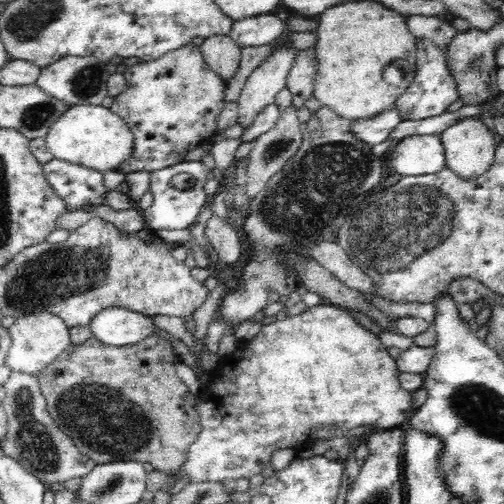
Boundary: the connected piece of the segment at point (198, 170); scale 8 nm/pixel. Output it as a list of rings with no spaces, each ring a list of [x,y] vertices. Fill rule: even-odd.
[[[180,162],[175,166],[156,170],[151,176],[151,192],[154,192],[154,202],[152,202],[148,212],[150,228],[157,230],[182,230],[190,228],[196,224],[199,214],[208,202],[208,195],[204,193],[204,185],[207,182],[208,168],[200,162]],[[178,174],[191,174],[196,178],[196,184],[189,189],[176,189],[170,185],[172,176]]]

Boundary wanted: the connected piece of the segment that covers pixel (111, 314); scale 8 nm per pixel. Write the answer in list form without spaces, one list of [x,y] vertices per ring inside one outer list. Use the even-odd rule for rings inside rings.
[[[117,307],[106,308],[89,324],[92,334],[108,346],[134,345],[154,335],[156,328],[149,315]]]

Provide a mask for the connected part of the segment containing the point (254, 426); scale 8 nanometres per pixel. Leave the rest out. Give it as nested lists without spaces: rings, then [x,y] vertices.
[[[335,305],[314,306],[299,315],[263,325],[256,336],[240,341],[234,353],[219,358],[217,369],[209,374],[209,387],[203,386],[197,395],[195,411],[200,417],[201,430],[189,448],[183,468],[174,477],[154,469],[147,474],[146,490],[154,493],[165,483],[178,482],[184,476],[192,482],[249,480],[260,474],[264,466],[270,466],[276,450],[312,447],[320,440],[346,436],[348,430],[366,424],[393,429],[411,417],[413,391],[400,384],[397,362],[386,348],[347,309]]]

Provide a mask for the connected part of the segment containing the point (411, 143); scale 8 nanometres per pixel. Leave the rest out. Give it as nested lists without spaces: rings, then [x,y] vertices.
[[[414,134],[394,143],[388,162],[400,176],[421,177],[445,169],[446,156],[440,135]]]

